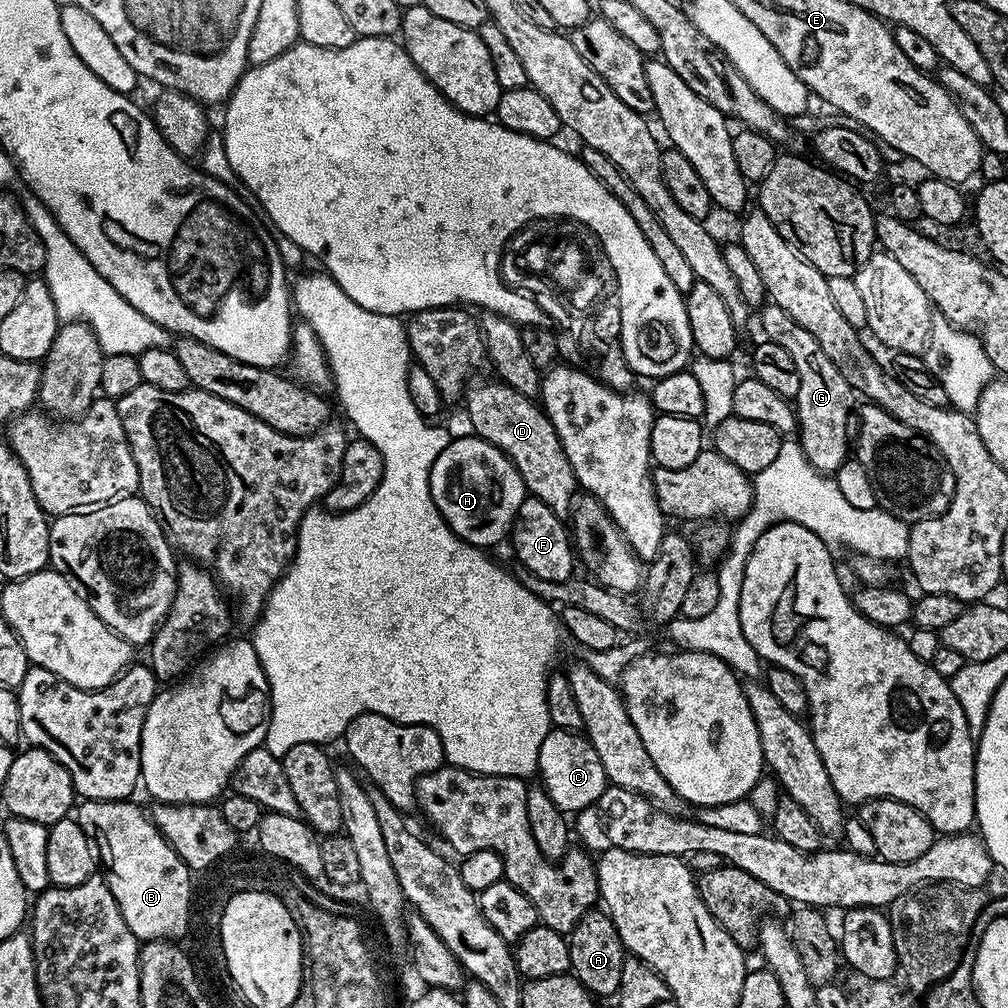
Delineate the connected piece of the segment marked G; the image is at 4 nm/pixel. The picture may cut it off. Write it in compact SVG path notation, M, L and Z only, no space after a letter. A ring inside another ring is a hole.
M768 302L759 309L760 328L763 339L782 346L782 350L790 353L790 358L798 365L798 394L794 401L796 409L796 422L798 425L798 443L804 451L806 459L818 472L828 474L833 471L832 444L849 443L848 415L853 415L852 396L854 389L852 383L844 377L841 365L830 362L826 358L826 350L814 342L814 334L802 330L782 306Z

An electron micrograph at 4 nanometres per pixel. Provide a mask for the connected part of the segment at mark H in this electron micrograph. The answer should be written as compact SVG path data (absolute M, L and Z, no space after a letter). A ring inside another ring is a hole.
M475 434L467 435L460 436L457 440L456 437L449 439L446 450L438 454L430 470L430 490L437 510L442 513L452 531L468 544L488 550L491 549L491 544L498 543L503 536L505 539L511 533L512 524L526 498L526 489L518 470L512 465L512 459L503 450Z

